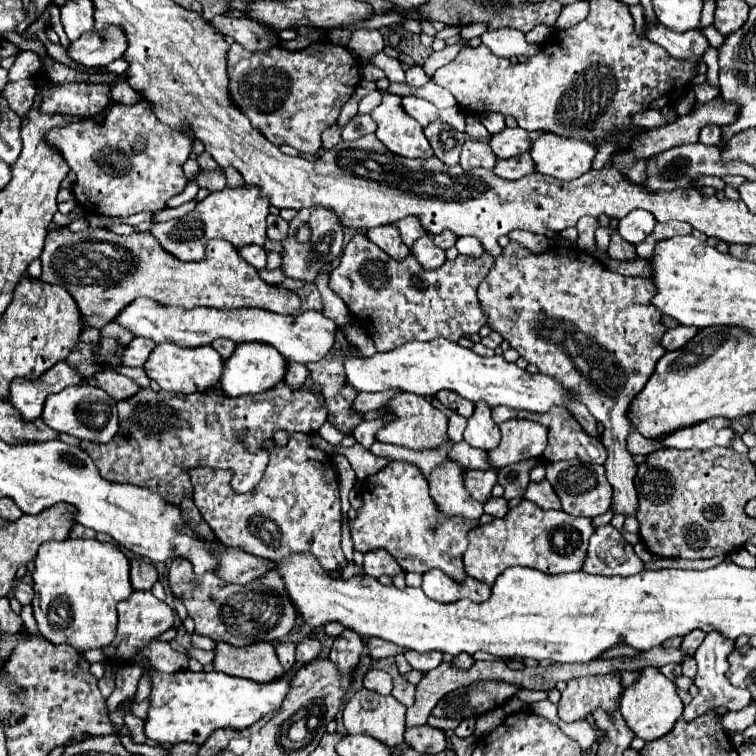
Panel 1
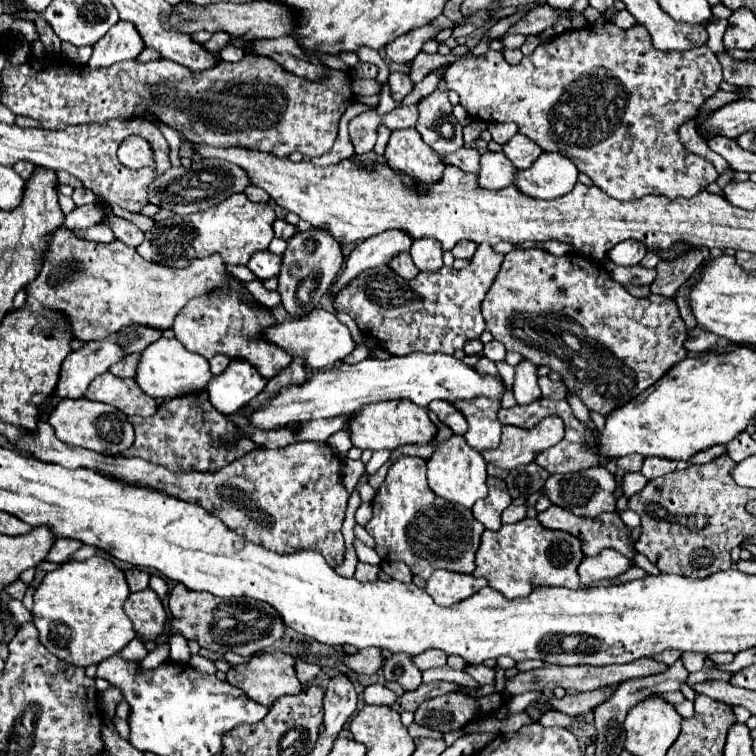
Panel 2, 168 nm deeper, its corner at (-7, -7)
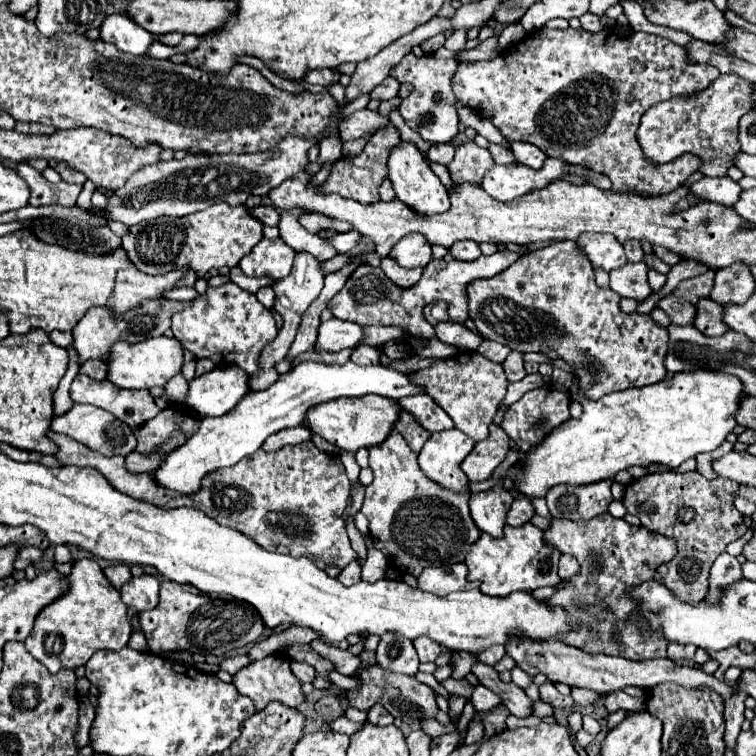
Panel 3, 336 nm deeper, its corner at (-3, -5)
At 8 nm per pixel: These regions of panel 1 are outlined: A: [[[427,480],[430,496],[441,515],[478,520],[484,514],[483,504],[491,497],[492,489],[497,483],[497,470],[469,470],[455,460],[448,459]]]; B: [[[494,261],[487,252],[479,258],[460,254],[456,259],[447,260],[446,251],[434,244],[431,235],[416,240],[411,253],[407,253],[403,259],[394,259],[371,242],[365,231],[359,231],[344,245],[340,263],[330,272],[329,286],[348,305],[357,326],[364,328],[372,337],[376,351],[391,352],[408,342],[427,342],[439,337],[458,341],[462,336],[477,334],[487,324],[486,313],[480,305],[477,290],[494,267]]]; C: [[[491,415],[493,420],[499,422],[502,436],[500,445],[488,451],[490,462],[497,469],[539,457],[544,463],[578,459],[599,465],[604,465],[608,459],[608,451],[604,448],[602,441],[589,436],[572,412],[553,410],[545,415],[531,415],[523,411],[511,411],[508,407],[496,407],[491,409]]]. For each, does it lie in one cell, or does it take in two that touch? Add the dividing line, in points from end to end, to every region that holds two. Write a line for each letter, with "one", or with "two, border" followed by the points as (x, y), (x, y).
A: two, border (465, 469), (462, 472), (463, 485), (482, 505)
B: two, border (410, 253), (428, 269), (435, 269), (447, 261)
C: two, border (499, 422), (516, 416), (541, 423), (547, 436), (541, 457)

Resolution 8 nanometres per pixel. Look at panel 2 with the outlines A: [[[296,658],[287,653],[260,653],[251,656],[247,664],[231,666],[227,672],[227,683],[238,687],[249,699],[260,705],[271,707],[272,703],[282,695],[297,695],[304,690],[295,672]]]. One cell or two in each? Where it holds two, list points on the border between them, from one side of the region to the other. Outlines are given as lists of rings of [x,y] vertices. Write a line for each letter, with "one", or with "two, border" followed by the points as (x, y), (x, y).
A: one

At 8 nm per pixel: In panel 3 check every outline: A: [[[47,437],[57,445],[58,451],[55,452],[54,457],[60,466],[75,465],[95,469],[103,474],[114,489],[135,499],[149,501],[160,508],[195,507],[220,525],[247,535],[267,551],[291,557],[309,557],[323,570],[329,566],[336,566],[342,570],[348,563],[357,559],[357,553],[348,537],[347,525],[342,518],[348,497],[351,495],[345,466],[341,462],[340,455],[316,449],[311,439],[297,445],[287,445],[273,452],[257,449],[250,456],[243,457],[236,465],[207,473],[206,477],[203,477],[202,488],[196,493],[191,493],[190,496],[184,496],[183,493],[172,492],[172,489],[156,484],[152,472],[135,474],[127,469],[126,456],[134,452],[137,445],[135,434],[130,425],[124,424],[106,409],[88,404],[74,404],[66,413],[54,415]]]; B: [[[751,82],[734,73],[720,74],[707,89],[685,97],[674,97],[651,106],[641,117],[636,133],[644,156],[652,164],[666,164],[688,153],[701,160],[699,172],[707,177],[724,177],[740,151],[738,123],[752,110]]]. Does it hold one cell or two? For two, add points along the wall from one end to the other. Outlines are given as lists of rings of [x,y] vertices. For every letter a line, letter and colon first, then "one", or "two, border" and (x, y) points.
A: two, border (49, 430), (68, 435), (89, 449), (106, 456), (125, 456)
B: one

